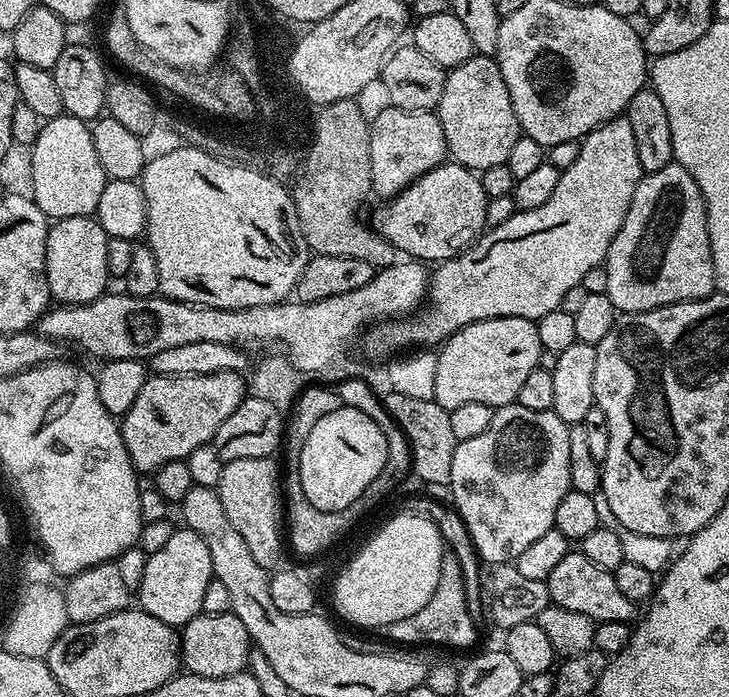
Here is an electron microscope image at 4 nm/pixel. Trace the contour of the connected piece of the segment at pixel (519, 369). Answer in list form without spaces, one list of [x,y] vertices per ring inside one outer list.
[[[499,316],[467,324],[439,349],[438,375],[434,378],[436,400],[449,410],[465,402],[486,402],[491,408],[503,408],[515,401],[522,381],[541,363],[540,356],[542,349],[534,320]]]

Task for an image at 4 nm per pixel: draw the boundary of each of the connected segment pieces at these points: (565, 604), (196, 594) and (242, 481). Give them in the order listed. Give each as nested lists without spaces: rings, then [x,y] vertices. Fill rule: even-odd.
[[[570,550],[554,570],[550,570],[548,579],[548,599],[553,604],[566,610],[574,610],[578,614],[586,614],[586,618],[595,620],[597,625],[608,622],[629,623],[638,616],[638,605],[625,598],[622,590],[618,590],[618,582],[614,582],[612,573],[602,570],[602,566],[594,566],[590,558],[586,558],[578,550]]]
[[[180,526],[170,534],[170,542],[162,550],[151,553],[145,562],[145,573],[138,591],[138,606],[158,622],[183,629],[185,624],[202,613],[202,594],[213,580],[210,550],[194,530]]]
[[[272,458],[227,461],[218,485],[226,518],[230,518],[234,530],[242,534],[254,562],[266,570],[279,558],[280,540],[282,544],[282,472],[276,469],[276,462]]]

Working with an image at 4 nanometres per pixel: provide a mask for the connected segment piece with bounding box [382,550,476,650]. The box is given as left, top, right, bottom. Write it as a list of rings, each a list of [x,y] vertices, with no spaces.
[[[452,550],[444,553],[442,574],[438,574],[438,586],[434,586],[430,602],[426,602],[426,606],[422,606],[418,614],[410,614],[410,618],[402,618],[402,622],[390,622],[382,632],[392,644],[394,642],[412,644],[411,646],[433,645],[440,650],[468,648],[475,642],[476,620],[468,609],[468,588],[464,585],[464,568]]]

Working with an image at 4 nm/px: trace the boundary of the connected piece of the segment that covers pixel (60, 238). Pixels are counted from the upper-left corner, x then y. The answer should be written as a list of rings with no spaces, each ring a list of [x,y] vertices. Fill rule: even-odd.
[[[75,216],[55,221],[48,229],[46,238],[46,278],[48,289],[52,291],[52,300],[60,304],[89,304],[105,295],[104,288],[110,283],[106,270],[106,242],[108,235],[92,216]]]

